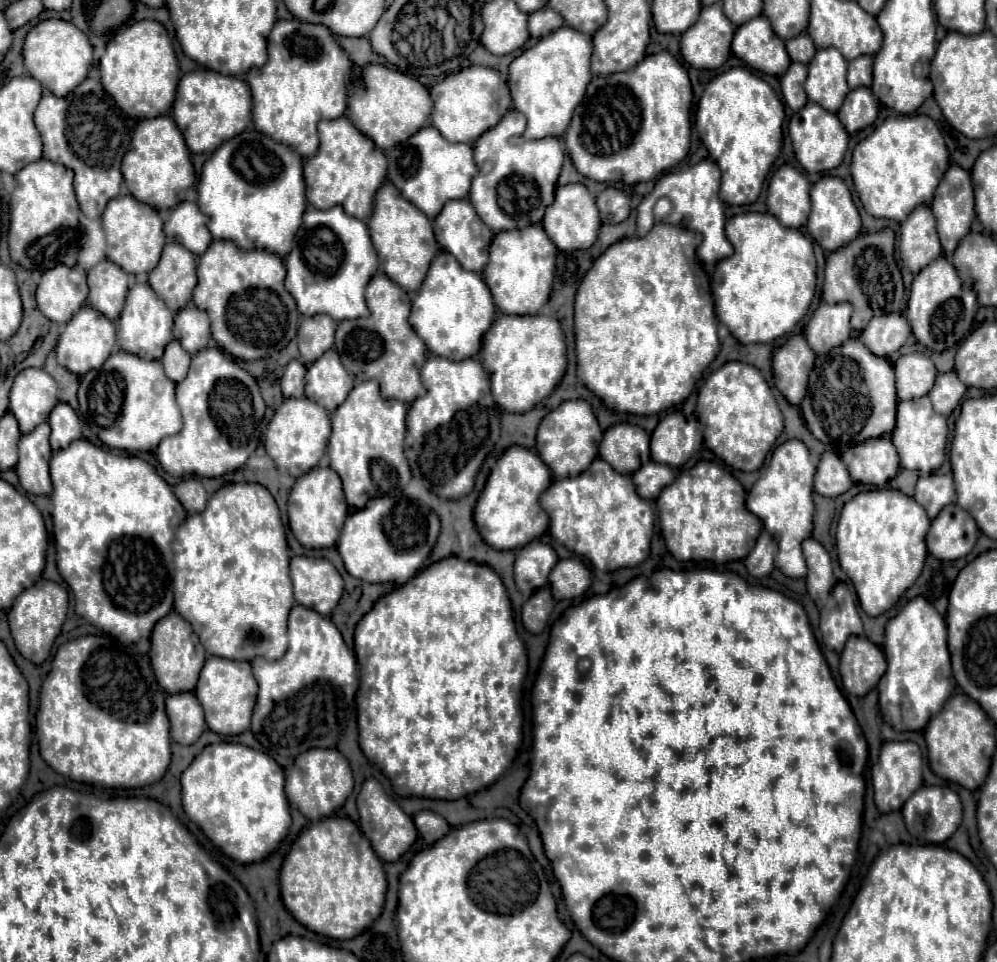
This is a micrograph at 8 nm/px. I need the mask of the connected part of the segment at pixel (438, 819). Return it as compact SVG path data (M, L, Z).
M423 810L419 814L413 816L415 820L415 826L421 834L421 838L427 842L427 844L435 844L435 840L443 838L447 832L449 832L449 824L443 816L431 812L431 810Z

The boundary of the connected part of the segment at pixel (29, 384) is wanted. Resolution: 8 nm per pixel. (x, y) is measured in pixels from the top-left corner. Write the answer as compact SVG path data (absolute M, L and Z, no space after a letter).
M25 368L15 376L15 382L11 388L9 412L17 418L23 434L35 430L41 422L47 422L47 416L51 408L55 408L55 404L57 404L57 384L43 368Z

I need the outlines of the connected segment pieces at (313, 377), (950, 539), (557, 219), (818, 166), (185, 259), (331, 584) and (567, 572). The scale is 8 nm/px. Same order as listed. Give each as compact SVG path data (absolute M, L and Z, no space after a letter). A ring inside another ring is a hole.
M327 350L319 360L315 360L307 368L305 396L317 402L319 406L327 408L329 412L343 404L353 386L355 382L351 374L343 368L341 358L335 350Z
M949 504L931 522L927 534L927 550L939 560L957 560L967 556L979 536L979 528L969 512L957 504Z
M567 184L559 186L555 192L555 202L547 208L543 216L543 228L551 242L559 250L585 250L591 248L597 240L601 220L595 206L595 196L583 184Z
M807 102L789 122L789 136L793 140L793 148L795 148L795 156L799 160L799 164L809 172L827 172L837 168L843 162L843 156L847 152L847 144L849 144L849 134L843 128L841 120L837 118L837 114L823 110L819 104L815 102Z
M169 242L163 248L157 268L149 272L149 286L173 312L179 312L191 300L197 280L195 268L195 254L187 252L183 244Z
M309 556L291 558L291 580L295 600L323 616L333 612L345 584L329 560Z
M579 558L559 560L551 570L549 584L555 600L577 598L591 586L591 570Z

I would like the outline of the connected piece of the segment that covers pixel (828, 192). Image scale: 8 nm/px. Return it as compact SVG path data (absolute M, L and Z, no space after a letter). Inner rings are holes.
M823 176L819 182L815 182L811 188L811 202L813 202L813 208L809 214L807 232L823 250L835 252L835 248L841 248L843 244L849 244L851 240L855 240L855 236L859 236L861 216L859 216L857 206L853 204L847 184L841 178Z

